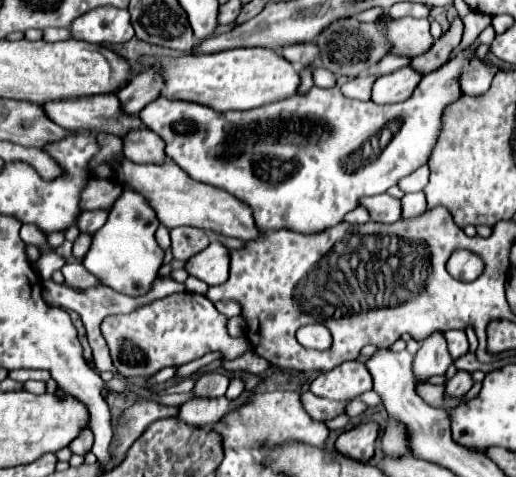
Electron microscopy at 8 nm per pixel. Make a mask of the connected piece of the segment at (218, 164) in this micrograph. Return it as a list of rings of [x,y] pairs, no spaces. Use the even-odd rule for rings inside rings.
[[[477,43],[461,51],[443,67],[425,75],[407,101],[377,105],[373,101],[353,101],[341,95],[339,87],[313,87],[307,95],[291,95],[277,103],[253,111],[217,113],[211,107],[159,97],[151,101],[139,119],[165,141],[167,157],[177,163],[191,179],[217,185],[249,205],[259,231],[289,229],[303,235],[321,233],[335,227],[357,207],[359,197],[379,195],[393,187],[401,177],[427,163],[429,151],[441,129],[441,109],[461,95],[457,75],[475,55]]]

